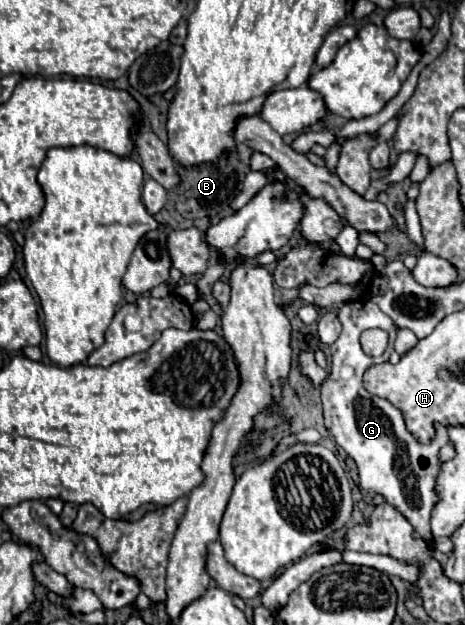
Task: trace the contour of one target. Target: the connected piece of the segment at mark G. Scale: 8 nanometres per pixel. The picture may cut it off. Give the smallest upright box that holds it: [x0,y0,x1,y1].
[321,300,449,540]

